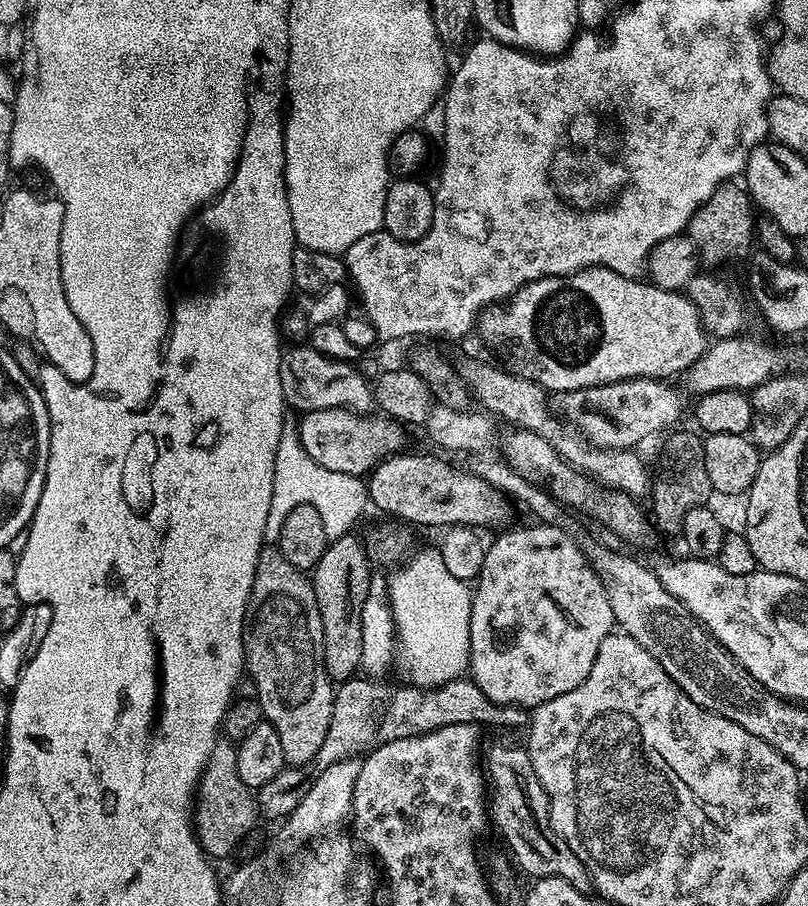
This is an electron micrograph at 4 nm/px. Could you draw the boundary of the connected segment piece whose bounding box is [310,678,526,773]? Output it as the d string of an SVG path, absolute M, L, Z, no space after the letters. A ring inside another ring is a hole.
M349 678L335 689L330 730L326 730L326 742L322 742L322 750L318 750L310 765L313 773L343 760L363 757L378 741L385 744L398 738L421 736L442 726L501 724L504 728L523 729L526 724L525 709L490 702L471 678L457 678L440 687L407 686L394 692L379 683L382 682L376 678Z

